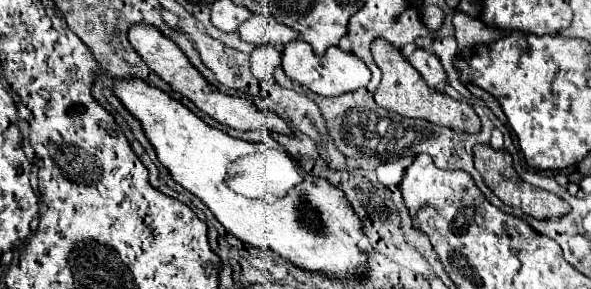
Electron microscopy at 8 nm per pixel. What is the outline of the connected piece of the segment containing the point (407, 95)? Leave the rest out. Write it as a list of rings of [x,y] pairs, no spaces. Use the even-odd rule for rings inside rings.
[[[376,39],[372,43],[372,57],[374,57],[374,63],[378,65],[378,69],[382,71],[382,81],[374,93],[374,99],[380,107],[384,107],[390,113],[404,115],[404,117],[426,119],[440,127],[458,129],[460,133],[480,133],[480,119],[478,119],[476,111],[468,103],[456,101],[440,91],[430,89],[424,83],[424,79],[420,77],[420,73],[416,73],[416,69],[392,45],[388,45],[382,39]]]

